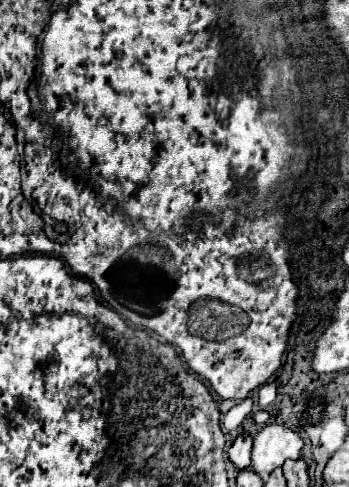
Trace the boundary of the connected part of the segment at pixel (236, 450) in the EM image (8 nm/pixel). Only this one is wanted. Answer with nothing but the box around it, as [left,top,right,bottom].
[228,435,252,469]

